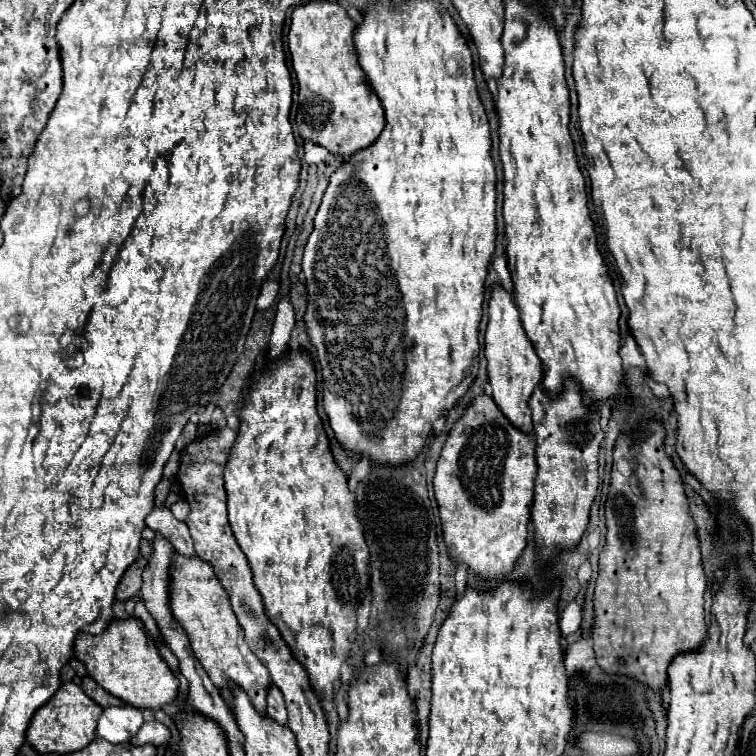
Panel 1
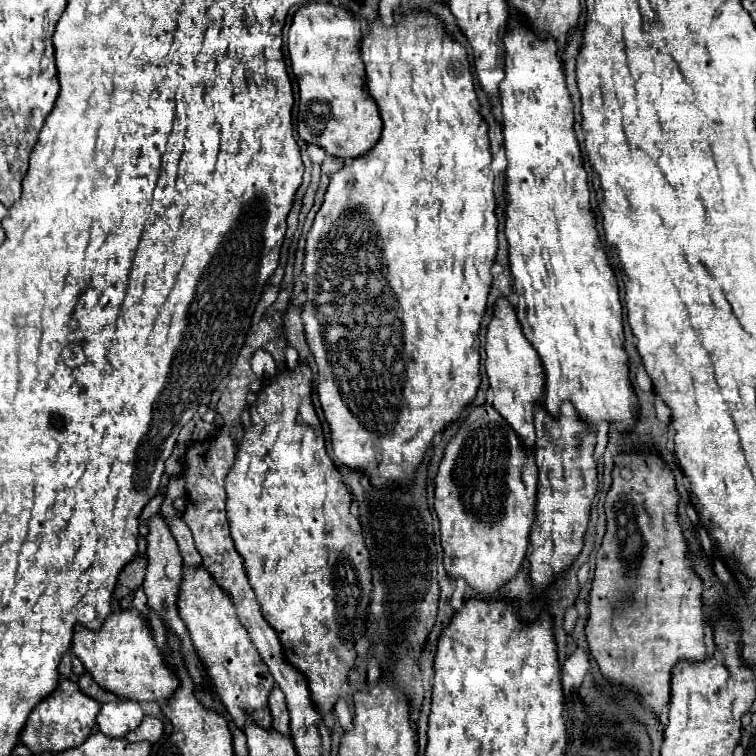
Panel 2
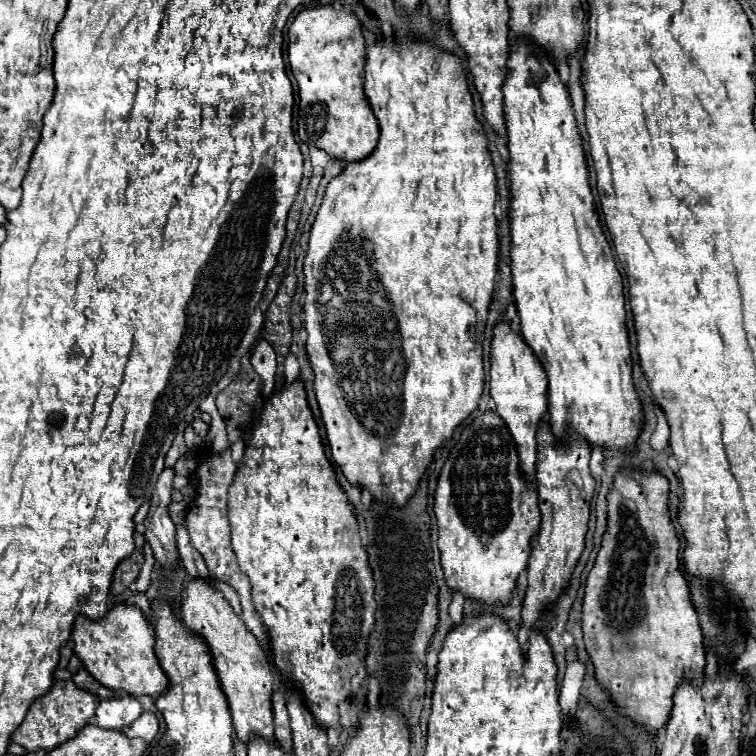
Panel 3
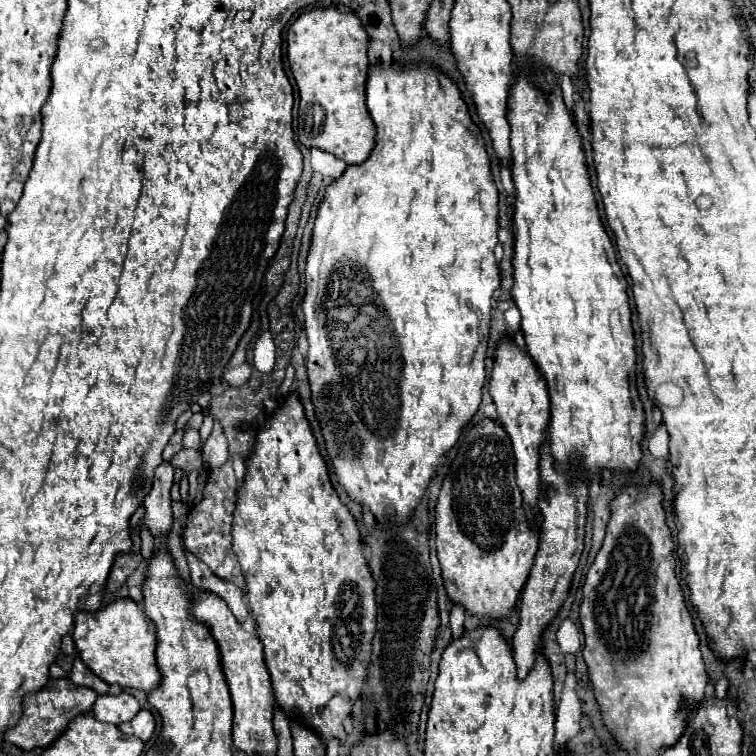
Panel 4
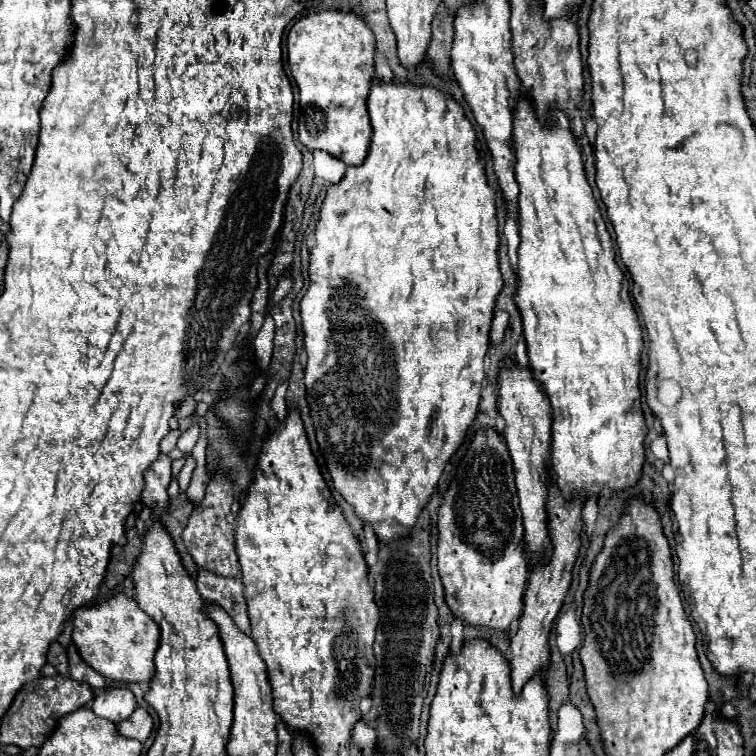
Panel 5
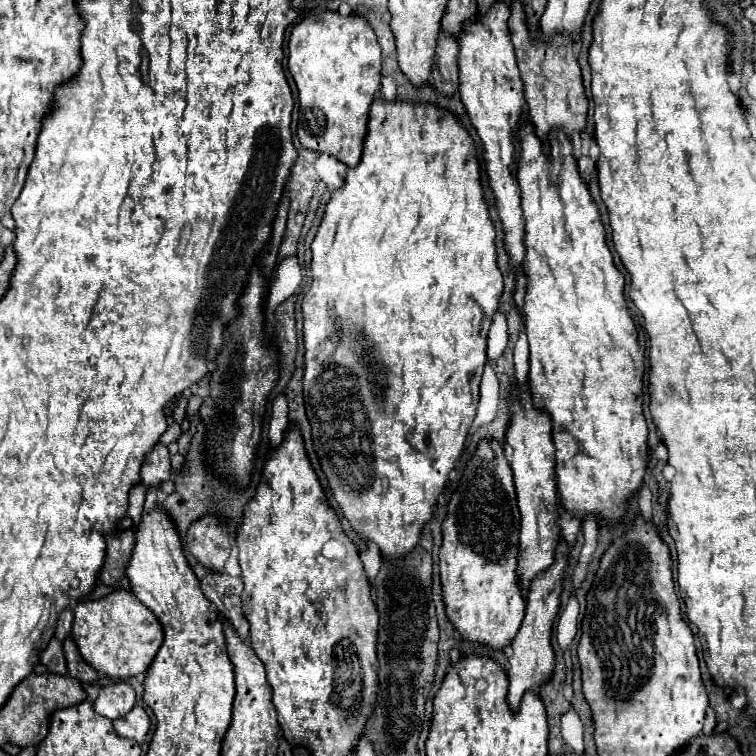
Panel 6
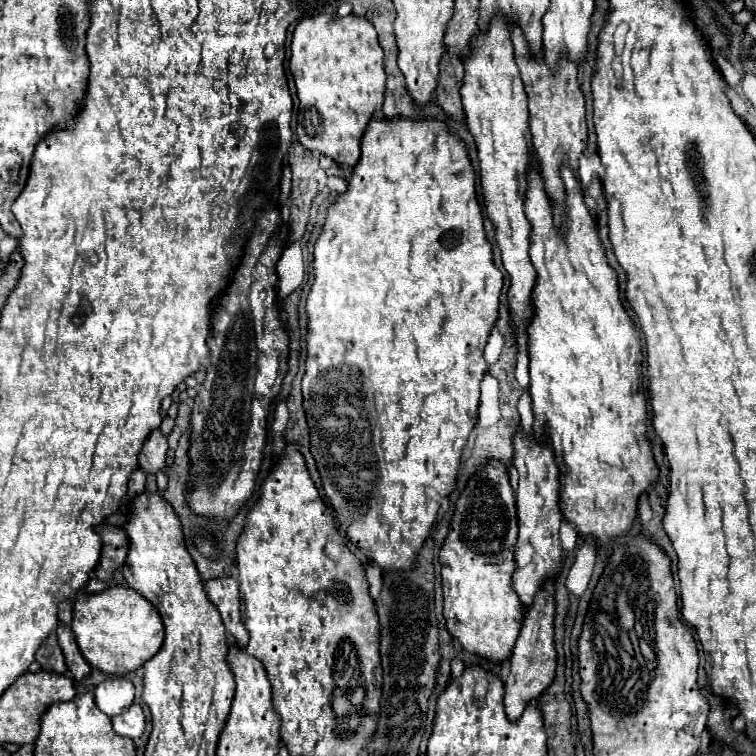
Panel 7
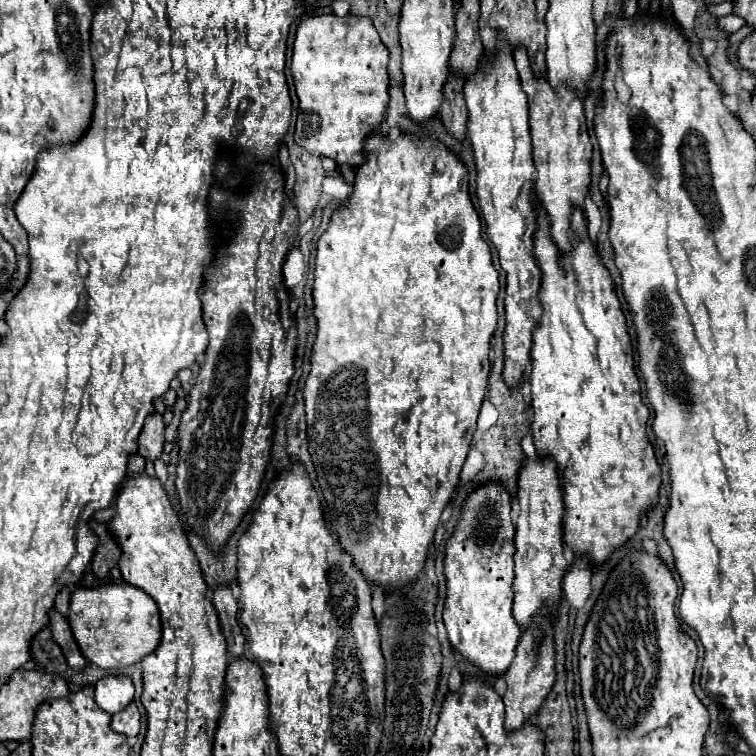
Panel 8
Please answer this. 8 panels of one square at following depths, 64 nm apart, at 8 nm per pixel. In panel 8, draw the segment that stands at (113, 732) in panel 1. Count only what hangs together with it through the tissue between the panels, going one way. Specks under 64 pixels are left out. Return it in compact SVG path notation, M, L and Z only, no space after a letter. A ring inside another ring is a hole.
M108 674L96 684L96 704L110 714L124 710L134 700L134 684L124 674Z

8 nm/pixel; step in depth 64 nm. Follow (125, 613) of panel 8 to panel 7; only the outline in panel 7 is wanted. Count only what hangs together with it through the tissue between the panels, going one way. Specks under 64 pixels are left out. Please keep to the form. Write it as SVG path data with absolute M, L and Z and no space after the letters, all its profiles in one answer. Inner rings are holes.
M112 586L98 594L80 592L72 606L72 632L82 656L92 668L106 674L126 674L138 670L162 646L164 628L158 614L144 596L126 586Z

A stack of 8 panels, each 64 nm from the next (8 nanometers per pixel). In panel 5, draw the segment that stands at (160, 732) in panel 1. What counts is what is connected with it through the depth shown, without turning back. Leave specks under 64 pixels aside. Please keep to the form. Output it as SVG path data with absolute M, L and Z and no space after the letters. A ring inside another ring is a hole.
M140 706L132 712L132 716L128 720L122 720L122 722L116 724L116 728L118 728L118 732L122 736L134 738L138 742L144 742L148 738L148 734L152 732L152 726L154 724L152 724L150 714L144 708L140 708Z

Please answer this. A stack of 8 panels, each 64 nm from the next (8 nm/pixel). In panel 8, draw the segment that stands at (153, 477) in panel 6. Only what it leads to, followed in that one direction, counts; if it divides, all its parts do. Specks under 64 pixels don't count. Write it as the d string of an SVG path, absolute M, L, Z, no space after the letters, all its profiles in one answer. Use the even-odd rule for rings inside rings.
M152 412L144 420L144 428L138 436L138 452L148 460L156 460L162 456L164 446L164 416L160 412Z

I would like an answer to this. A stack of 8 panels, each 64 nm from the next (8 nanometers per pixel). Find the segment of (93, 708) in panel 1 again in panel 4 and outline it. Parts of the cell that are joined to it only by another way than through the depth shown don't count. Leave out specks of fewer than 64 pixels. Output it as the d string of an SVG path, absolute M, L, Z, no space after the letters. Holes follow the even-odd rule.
M68 678L48 680L48 684L42 690L38 690L34 694L26 694L22 698L22 716L14 728L8 728L8 732L4 732L4 740L10 744L16 744L22 750L46 748L64 732L64 728L68 726L68 722L74 716L78 716L82 712L90 712L92 702L96 702L96 698L98 698L98 694L92 688L76 686Z

